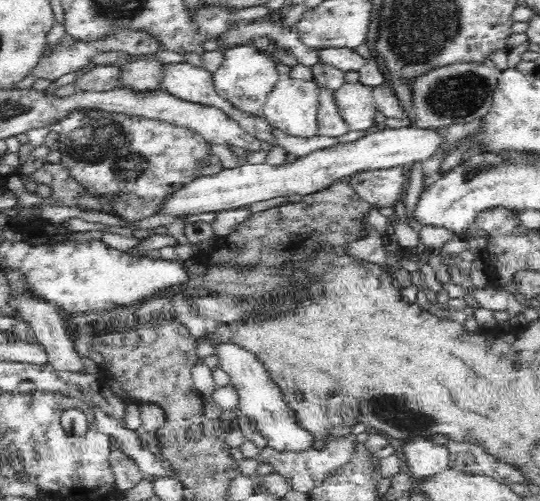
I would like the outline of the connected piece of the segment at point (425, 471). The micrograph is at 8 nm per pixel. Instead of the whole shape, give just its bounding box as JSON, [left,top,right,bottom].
[398,438,449,478]

